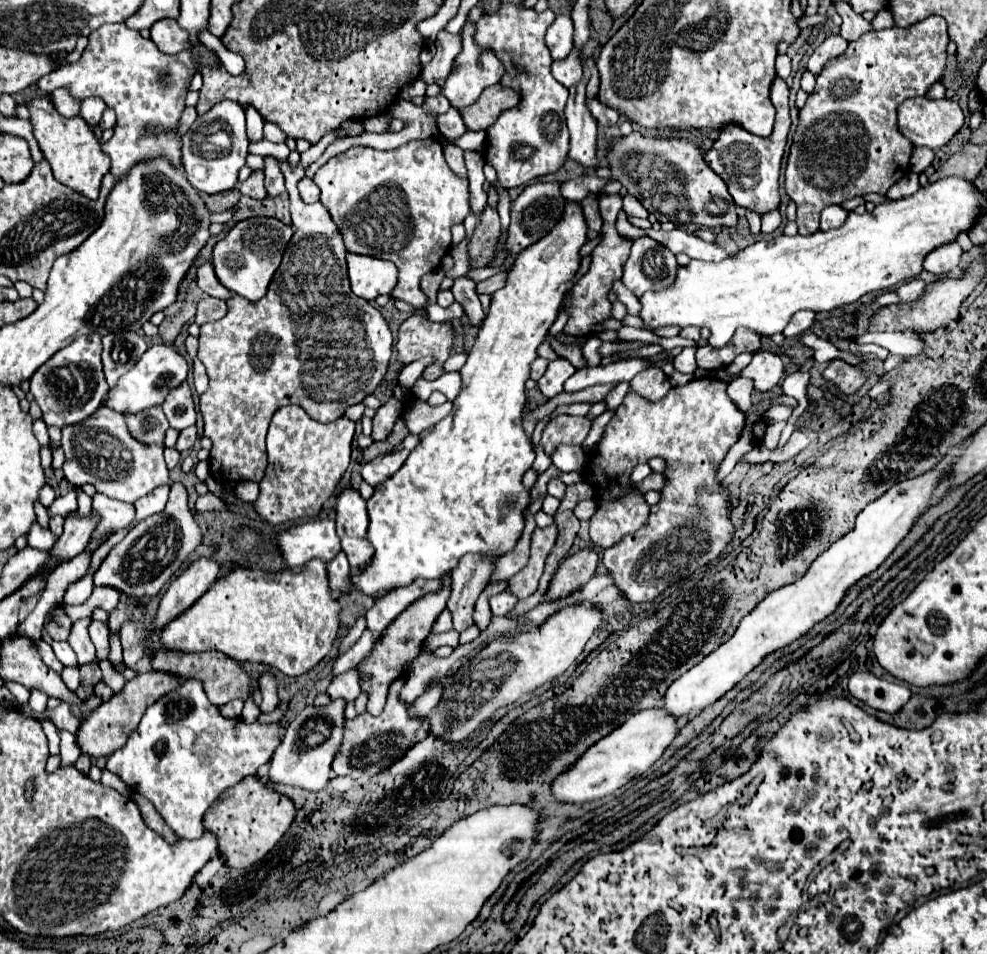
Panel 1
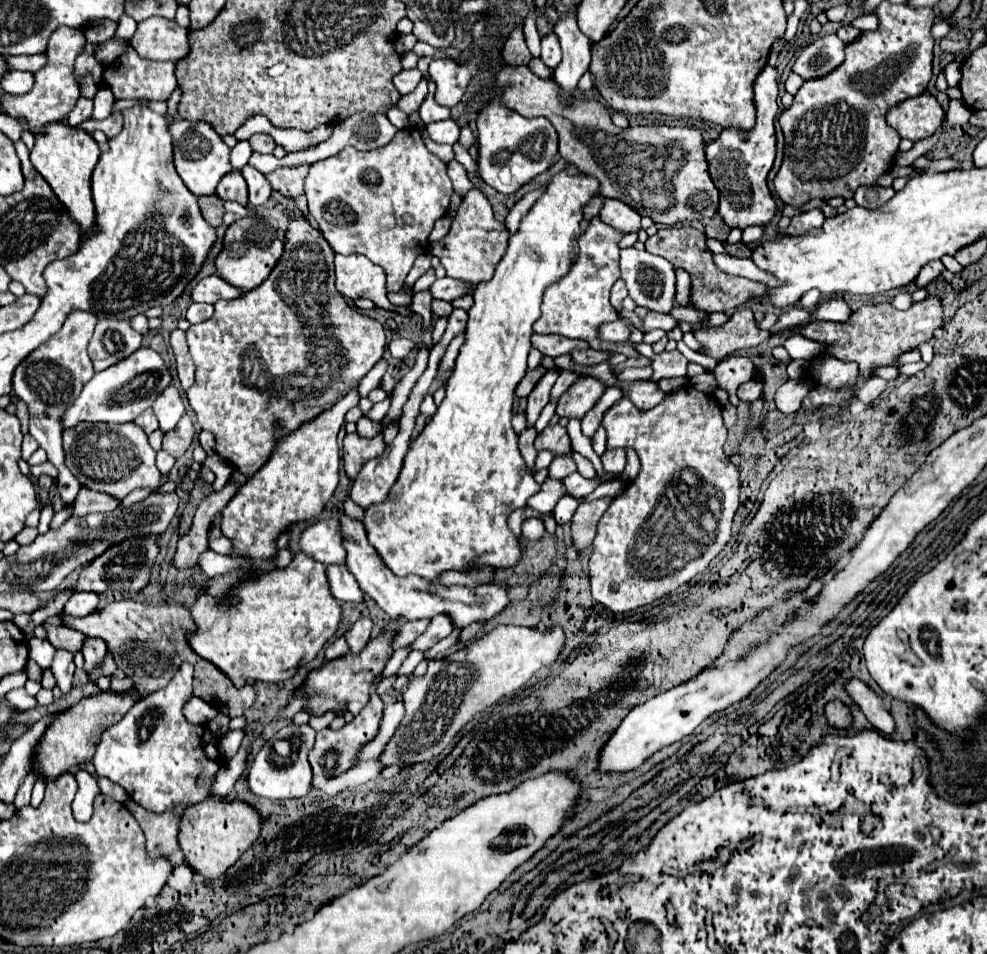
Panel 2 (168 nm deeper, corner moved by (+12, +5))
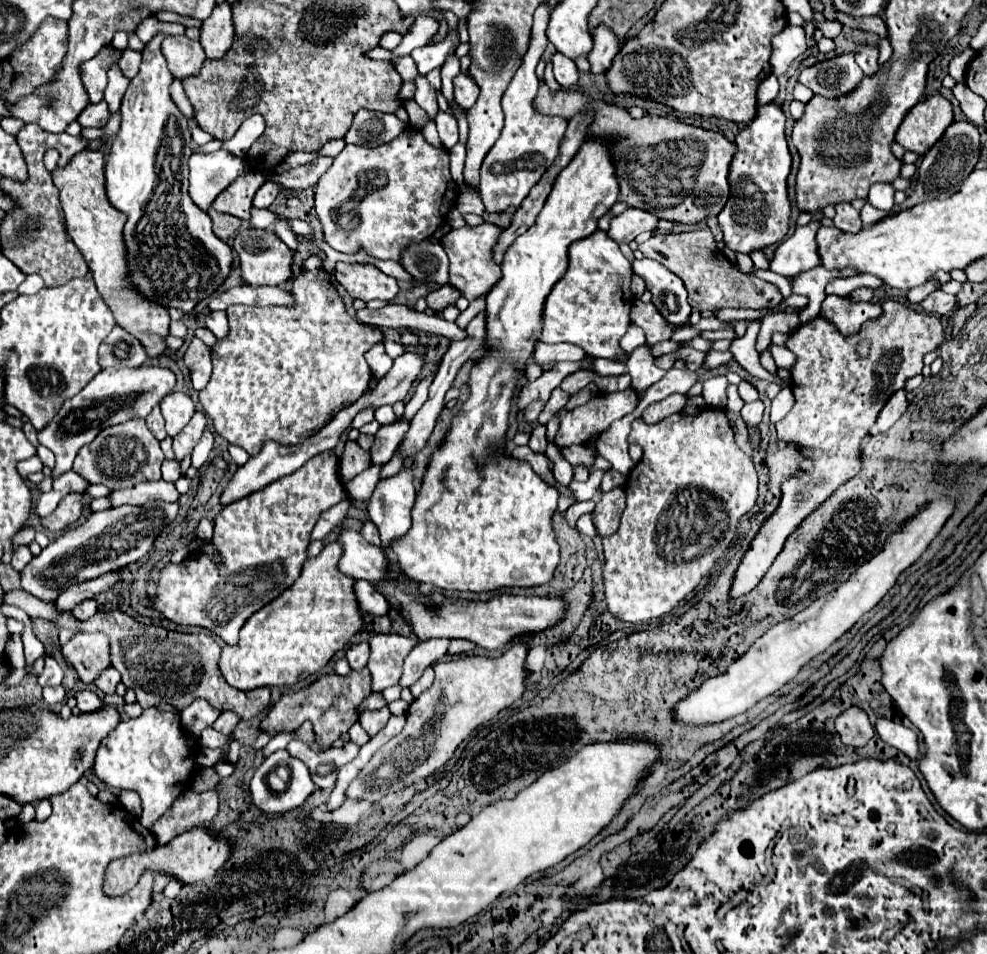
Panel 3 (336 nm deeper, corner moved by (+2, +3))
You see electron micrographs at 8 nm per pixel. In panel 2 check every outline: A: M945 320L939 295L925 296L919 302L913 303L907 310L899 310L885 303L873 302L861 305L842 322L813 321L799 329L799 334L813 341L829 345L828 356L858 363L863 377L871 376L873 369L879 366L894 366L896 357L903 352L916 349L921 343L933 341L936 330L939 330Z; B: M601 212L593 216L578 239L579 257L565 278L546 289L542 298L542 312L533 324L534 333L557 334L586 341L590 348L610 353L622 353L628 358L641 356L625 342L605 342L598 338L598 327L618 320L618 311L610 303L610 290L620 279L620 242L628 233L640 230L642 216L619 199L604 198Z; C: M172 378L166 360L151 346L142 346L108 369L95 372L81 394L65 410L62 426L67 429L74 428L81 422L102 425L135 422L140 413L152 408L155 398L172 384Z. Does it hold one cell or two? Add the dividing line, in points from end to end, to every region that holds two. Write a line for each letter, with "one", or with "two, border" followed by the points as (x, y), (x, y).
A: one
B: two, border (597, 216), (615, 228), (627, 233)
C: one

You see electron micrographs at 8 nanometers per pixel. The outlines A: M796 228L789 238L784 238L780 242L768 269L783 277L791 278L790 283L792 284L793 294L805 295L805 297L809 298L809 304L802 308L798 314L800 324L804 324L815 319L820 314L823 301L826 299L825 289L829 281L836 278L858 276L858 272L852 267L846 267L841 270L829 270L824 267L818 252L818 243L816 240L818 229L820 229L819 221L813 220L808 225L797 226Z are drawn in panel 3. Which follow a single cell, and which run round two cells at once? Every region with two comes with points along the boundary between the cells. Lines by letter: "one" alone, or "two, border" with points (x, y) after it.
A: two, border (821, 264), (817, 264), (809, 270), (804, 270), (791, 278)

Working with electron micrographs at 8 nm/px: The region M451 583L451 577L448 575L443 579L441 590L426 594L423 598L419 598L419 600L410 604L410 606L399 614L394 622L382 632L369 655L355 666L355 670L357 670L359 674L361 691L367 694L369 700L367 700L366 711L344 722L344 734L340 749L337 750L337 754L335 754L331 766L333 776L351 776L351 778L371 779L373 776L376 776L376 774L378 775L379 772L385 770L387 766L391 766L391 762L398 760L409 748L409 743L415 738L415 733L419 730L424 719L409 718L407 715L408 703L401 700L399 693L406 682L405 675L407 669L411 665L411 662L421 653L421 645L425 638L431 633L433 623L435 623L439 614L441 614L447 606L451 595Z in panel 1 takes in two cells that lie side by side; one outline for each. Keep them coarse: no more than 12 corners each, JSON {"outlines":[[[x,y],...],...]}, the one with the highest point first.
{"outlines":[[[451,595],[410,606],[378,637],[355,670],[379,715],[393,681],[405,676]],[[393,681],[381,714],[344,722],[333,776],[372,778],[409,748],[424,719]]]}

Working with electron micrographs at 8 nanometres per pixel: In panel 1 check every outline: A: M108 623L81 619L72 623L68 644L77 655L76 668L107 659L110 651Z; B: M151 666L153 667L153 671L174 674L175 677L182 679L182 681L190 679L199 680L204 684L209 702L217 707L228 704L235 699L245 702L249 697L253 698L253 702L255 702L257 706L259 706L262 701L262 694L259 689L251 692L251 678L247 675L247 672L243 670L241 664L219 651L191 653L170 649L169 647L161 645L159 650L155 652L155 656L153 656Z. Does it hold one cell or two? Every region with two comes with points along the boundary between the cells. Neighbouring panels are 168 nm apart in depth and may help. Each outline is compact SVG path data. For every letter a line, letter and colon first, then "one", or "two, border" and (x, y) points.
A: two, border (92, 621), (88, 624), (87, 633), (88, 638), (93, 644), (97, 661)
B: one

